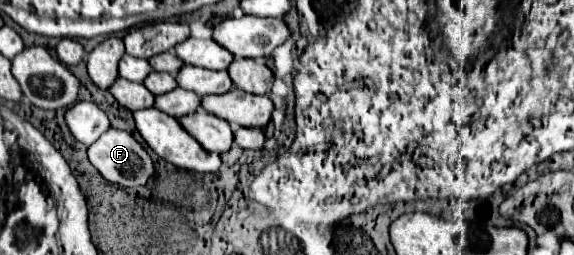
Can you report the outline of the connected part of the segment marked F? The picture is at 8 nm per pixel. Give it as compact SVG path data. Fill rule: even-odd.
M113 128L107 130L95 144L89 146L87 154L89 154L89 162L101 172L101 176L107 182L113 182L119 186L141 188L141 186L147 186L147 182L155 176L153 158L129 132L123 132L123 130L113 130Z

